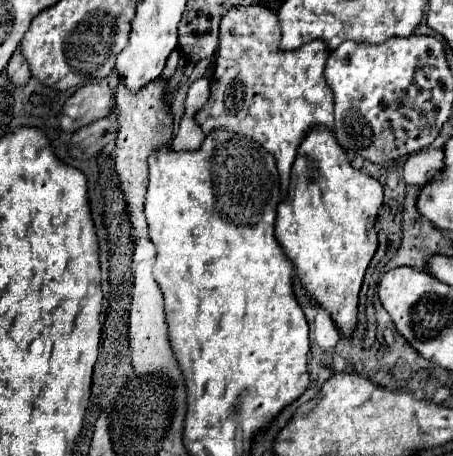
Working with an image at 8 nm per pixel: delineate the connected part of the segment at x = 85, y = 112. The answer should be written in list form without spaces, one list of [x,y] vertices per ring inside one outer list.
[[[108,80],[86,84],[66,100],[60,114],[60,128],[66,132],[76,132],[78,128],[92,124],[94,120],[108,116],[112,106],[114,102]]]

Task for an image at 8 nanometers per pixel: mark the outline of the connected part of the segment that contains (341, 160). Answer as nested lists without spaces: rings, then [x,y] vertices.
[[[312,126],[298,146],[288,198],[276,210],[276,238],[294,262],[306,292],[316,296],[346,336],[356,326],[358,292],[378,246],[374,224],[380,210],[382,184],[350,164],[330,128]]]

